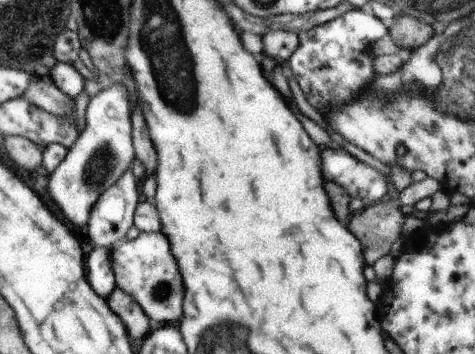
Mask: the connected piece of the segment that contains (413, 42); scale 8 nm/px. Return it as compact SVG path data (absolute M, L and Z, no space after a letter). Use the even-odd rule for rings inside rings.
M395 15L388 32L392 41L405 50L421 47L433 36L431 25L405 15Z

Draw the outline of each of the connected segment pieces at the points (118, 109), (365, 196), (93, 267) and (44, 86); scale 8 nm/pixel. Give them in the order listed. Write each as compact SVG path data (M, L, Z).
M112 84L92 96L85 108L83 136L75 139L64 158L48 175L47 192L67 220L82 226L99 194L129 168L134 160L133 107L123 85Z
M333 144L321 152L321 174L325 182L338 184L351 198L361 198L365 206L381 200L387 192L383 174Z
M93 246L87 254L87 280L99 296L107 296L115 287L114 274L111 268L111 247Z
M33 78L19 98L25 99L39 110L53 115L67 115L75 120L73 100L63 94L52 82L44 78Z

